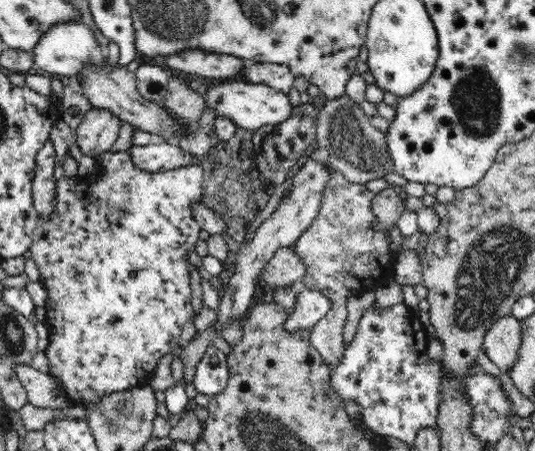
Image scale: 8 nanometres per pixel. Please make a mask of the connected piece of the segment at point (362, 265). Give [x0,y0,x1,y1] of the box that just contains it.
[292,167,428,369]

